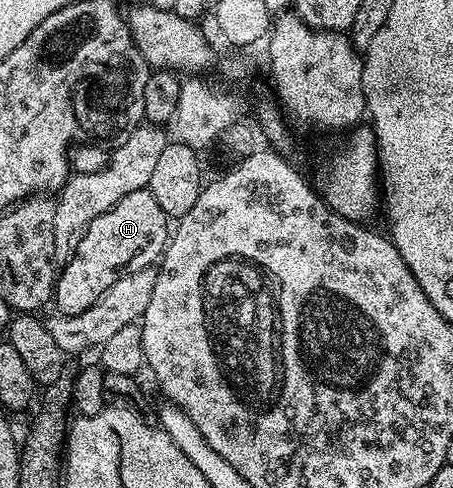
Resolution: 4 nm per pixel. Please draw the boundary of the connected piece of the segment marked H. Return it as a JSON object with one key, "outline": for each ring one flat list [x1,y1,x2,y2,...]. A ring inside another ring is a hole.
{"outline":[[149,188,123,195,111,211,99,215,87,227,73,256,60,266,55,286,55,305,61,308,58,310,65,315,87,311,111,283,128,273,150,268,164,254,170,236,171,218,159,207]]}

